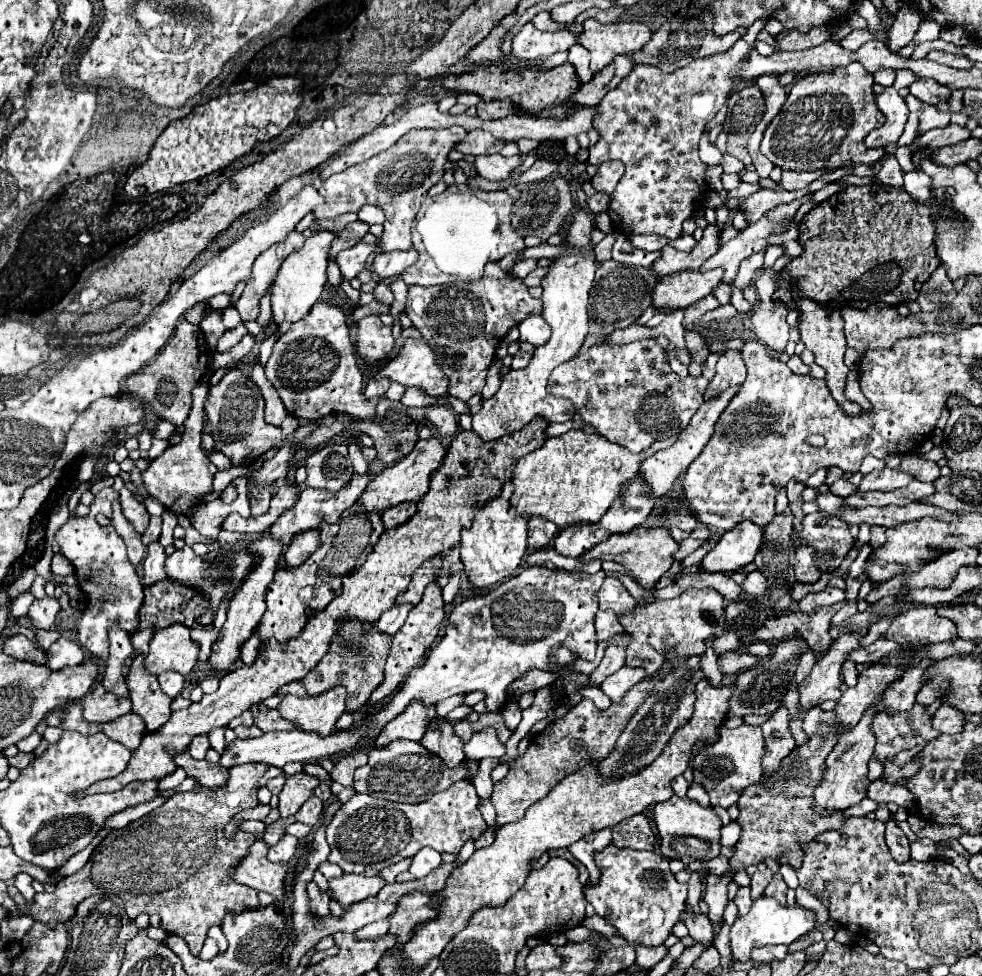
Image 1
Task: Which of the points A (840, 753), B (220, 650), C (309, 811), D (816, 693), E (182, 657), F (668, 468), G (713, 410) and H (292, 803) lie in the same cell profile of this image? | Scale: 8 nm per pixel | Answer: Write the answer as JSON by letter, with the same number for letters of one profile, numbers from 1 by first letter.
{"A":1,"B":2,"C":3,"D":4,"E":5,"F":6,"G":6,"H":7}

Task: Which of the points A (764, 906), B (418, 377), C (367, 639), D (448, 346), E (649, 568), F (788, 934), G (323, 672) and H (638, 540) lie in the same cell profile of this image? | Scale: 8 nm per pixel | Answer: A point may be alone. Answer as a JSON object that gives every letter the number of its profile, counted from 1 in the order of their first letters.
{"A":1,"B":2,"C":3,"D":4,"E":5,"F":1,"G":3,"H":5}

